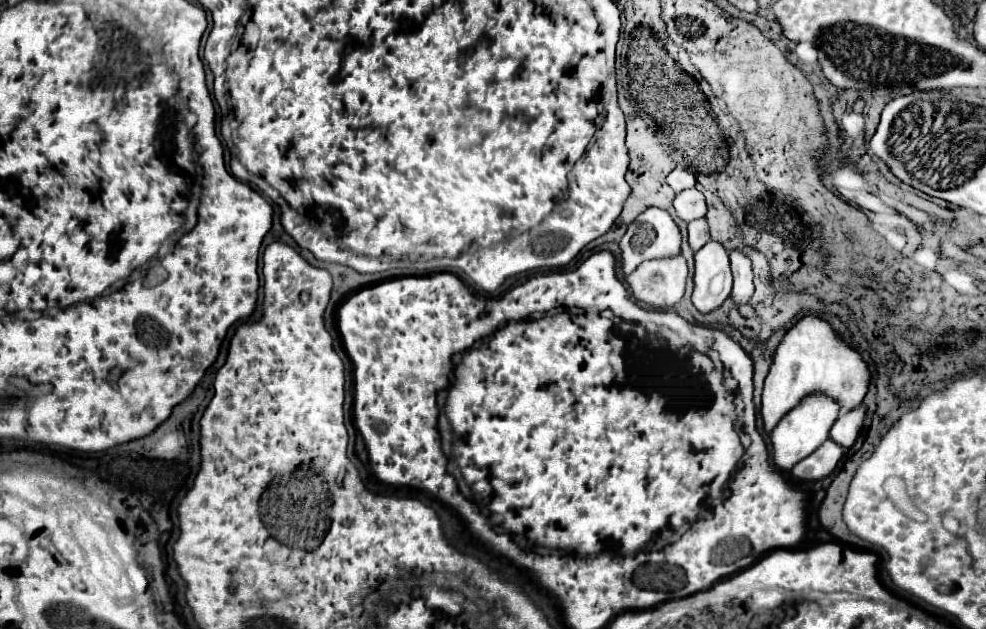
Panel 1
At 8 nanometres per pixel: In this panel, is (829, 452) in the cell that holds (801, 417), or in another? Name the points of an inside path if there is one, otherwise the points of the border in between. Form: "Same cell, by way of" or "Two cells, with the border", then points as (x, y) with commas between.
Two cells, with the border (788, 475), (791, 468), (795, 467), (795, 464), (798, 464), (803, 458), (812, 455), (829, 438)

